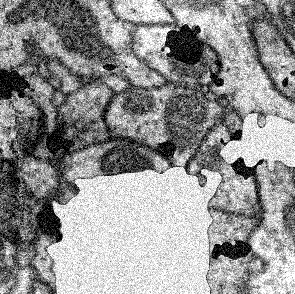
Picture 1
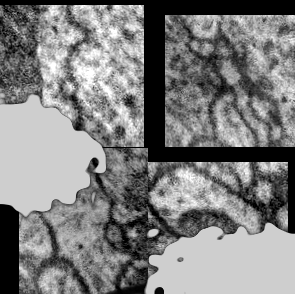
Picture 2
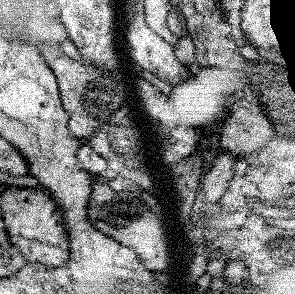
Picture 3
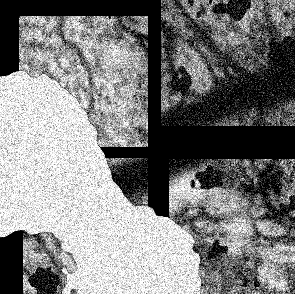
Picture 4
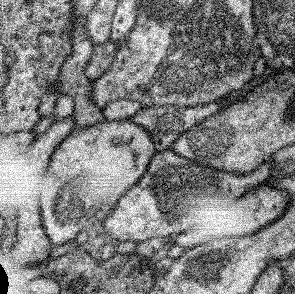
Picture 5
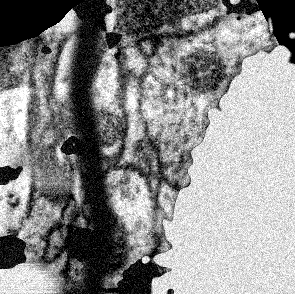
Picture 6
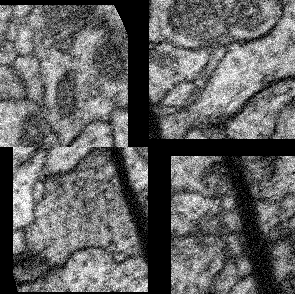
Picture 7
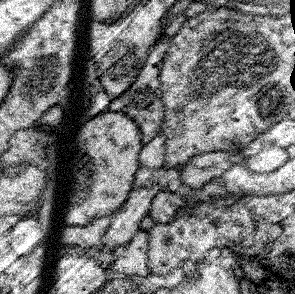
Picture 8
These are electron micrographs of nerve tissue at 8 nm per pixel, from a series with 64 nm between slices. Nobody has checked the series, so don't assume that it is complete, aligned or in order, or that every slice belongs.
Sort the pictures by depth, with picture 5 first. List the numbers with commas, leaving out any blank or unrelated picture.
5, 8, 6, 3, 2, 1, 4, 7

